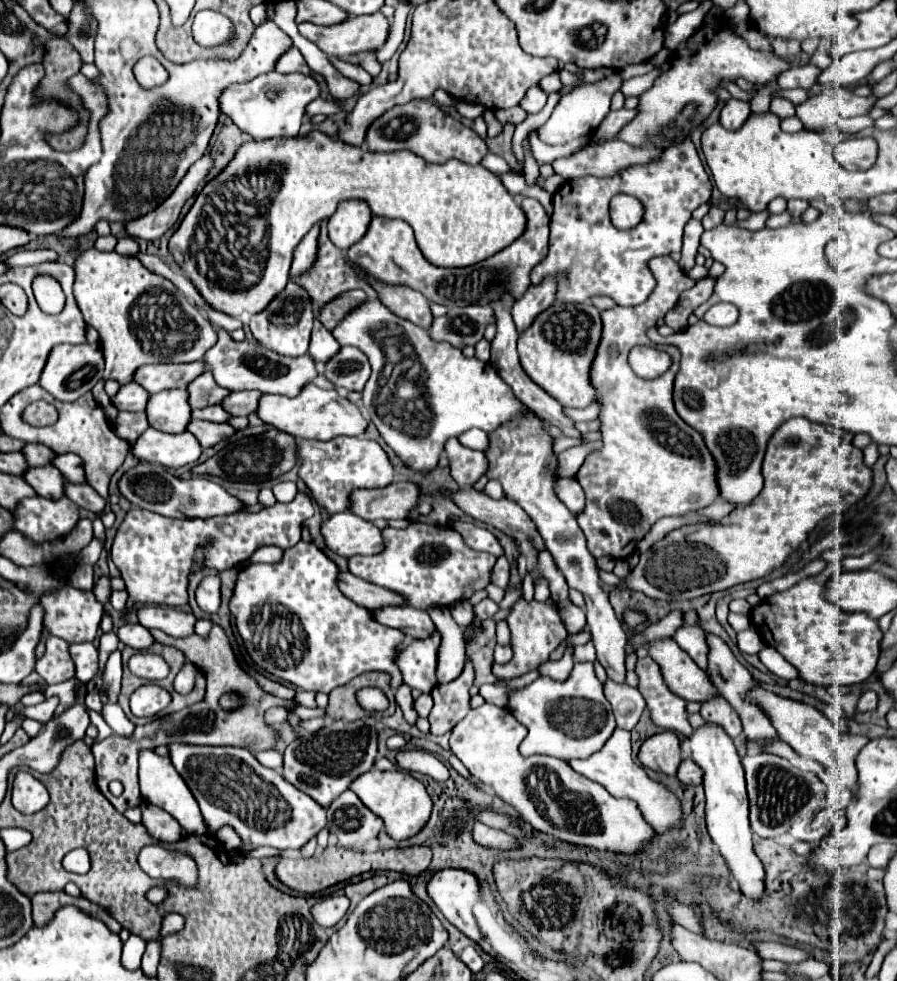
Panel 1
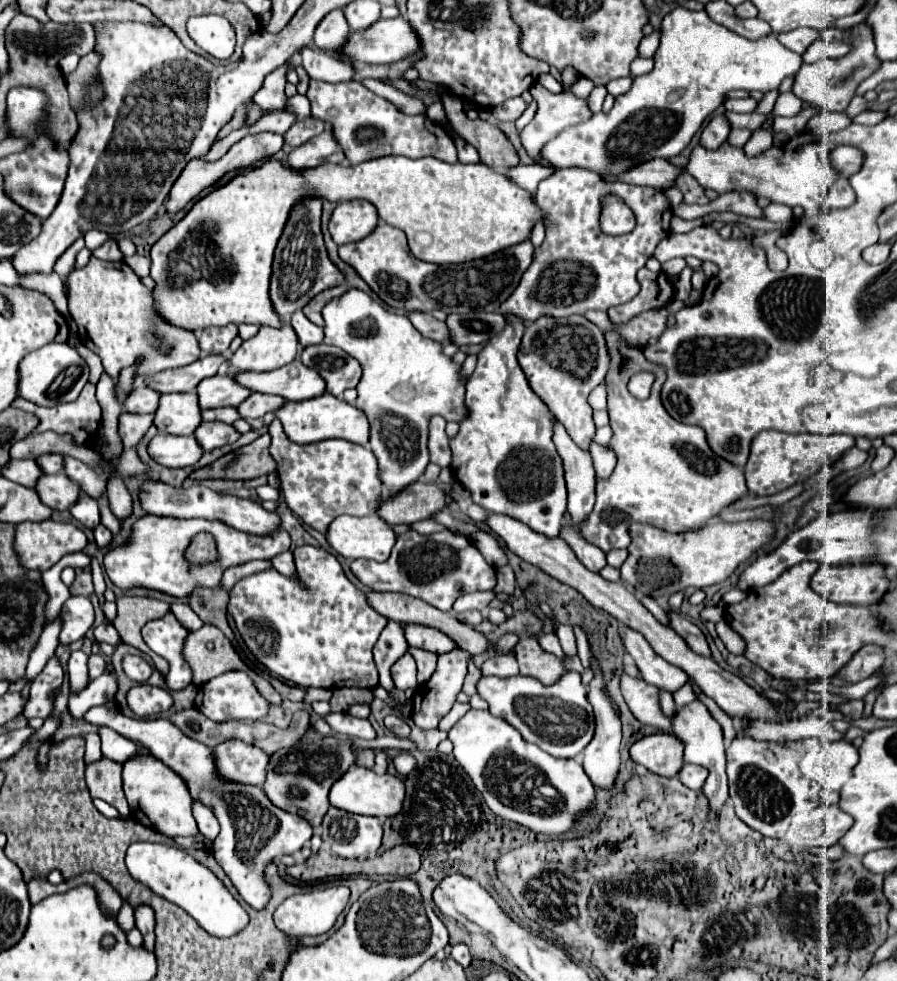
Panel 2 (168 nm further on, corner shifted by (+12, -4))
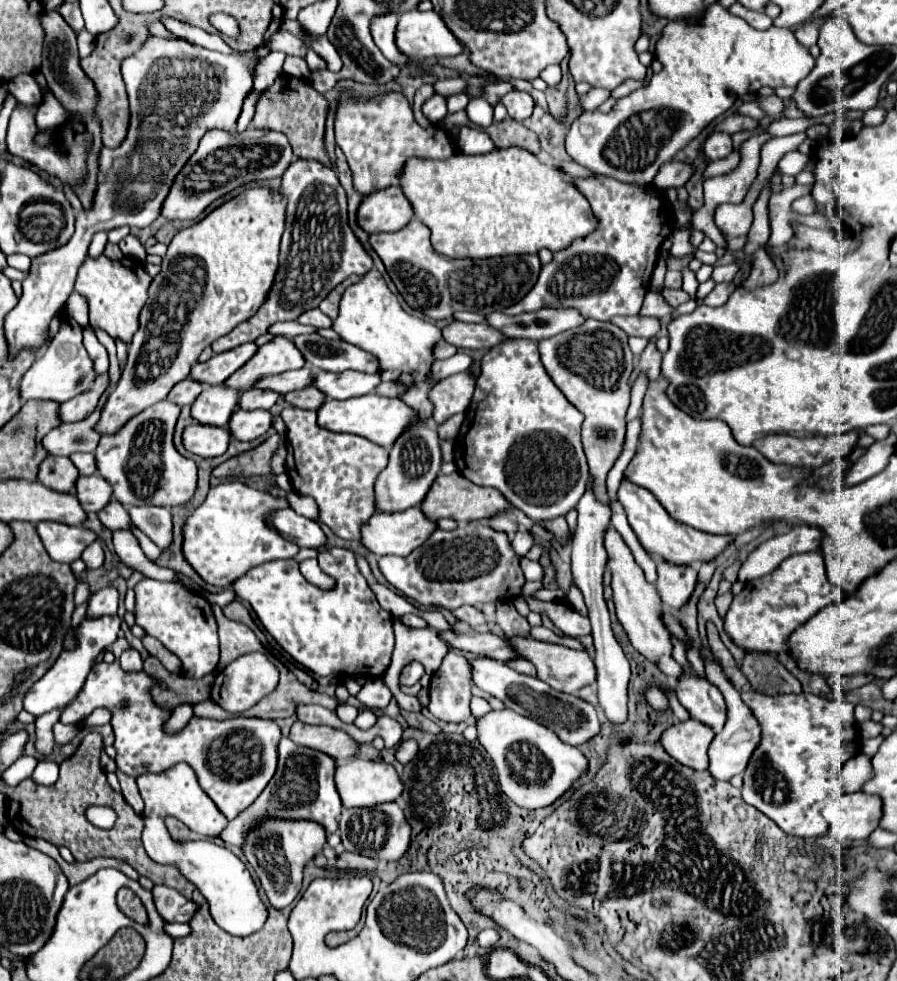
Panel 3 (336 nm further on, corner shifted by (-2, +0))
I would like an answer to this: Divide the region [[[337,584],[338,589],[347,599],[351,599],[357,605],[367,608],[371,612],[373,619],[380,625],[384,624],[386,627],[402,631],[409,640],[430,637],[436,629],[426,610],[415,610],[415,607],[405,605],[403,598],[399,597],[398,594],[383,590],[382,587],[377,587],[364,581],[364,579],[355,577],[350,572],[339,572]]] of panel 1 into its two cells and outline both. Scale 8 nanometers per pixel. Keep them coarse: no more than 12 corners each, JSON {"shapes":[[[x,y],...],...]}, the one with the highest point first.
{"shapes":[[[339,572],[338,589],[364,608],[403,605],[398,594]],[[405,603],[368,610],[409,640],[436,629],[426,610]]]}

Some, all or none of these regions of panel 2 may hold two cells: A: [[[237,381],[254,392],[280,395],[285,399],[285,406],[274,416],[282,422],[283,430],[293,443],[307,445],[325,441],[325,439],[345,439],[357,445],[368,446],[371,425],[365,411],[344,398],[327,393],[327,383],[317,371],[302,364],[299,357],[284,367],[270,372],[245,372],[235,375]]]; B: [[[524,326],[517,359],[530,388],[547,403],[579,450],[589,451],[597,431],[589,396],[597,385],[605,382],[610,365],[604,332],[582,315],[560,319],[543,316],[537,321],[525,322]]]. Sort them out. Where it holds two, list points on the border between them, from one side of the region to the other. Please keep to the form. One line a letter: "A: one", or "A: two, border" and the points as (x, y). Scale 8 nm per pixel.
A: two, border (327, 393), (303, 400), (288, 400), (286, 402)
B: one

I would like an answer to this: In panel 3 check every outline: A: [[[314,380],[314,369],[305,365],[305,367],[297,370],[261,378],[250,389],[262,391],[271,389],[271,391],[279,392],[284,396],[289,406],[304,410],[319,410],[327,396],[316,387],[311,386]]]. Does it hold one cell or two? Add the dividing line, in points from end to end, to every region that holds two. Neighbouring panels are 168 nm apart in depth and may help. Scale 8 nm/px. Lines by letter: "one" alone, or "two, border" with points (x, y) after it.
A: two, border (310, 386), (306, 385), (298, 389), (289, 390), (282, 395)

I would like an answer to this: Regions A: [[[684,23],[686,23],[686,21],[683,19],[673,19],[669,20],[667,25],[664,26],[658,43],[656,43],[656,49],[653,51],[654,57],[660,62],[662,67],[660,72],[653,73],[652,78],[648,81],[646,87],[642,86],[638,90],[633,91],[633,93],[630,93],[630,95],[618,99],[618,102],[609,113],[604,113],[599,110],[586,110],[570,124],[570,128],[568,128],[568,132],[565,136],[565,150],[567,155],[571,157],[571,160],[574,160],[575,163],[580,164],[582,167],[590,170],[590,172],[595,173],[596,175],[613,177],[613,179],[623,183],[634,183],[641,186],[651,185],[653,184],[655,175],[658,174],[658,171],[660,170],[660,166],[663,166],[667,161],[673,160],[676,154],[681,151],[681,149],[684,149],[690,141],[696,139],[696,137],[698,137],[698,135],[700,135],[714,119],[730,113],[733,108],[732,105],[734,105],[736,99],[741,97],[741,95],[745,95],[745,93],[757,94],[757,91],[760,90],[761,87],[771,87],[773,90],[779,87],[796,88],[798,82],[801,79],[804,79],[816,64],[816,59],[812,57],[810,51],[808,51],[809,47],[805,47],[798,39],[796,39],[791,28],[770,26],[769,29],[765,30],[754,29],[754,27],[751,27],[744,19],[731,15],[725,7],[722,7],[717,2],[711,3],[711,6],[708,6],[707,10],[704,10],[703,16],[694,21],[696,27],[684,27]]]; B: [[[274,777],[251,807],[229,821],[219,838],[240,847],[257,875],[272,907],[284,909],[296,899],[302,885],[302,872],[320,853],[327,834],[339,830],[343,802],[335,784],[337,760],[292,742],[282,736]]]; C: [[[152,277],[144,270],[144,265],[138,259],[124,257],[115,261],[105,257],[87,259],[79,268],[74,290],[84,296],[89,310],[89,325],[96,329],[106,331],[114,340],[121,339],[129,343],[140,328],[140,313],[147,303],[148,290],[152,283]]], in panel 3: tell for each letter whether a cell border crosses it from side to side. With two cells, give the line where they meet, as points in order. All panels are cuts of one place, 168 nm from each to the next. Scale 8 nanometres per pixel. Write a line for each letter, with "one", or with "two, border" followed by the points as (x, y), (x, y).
A: one
B: two, border (326, 834), (324, 829), (311, 819), (265, 816), (242, 834), (239, 846)
C: one

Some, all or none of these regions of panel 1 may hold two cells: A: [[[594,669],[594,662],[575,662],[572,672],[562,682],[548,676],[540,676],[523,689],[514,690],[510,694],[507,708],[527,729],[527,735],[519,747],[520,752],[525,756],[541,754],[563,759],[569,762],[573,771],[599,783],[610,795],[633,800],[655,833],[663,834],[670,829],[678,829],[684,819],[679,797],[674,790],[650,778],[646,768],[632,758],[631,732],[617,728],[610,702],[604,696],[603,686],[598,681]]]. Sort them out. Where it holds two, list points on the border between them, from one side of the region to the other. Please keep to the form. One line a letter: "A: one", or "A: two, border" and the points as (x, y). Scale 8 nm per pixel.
A: two, border (616, 727), (597, 751), (586, 758), (575, 758), (568, 761)

